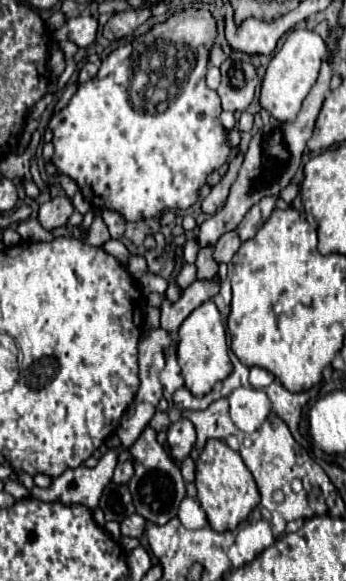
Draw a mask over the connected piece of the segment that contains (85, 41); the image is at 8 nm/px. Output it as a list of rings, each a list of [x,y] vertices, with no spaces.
[[[76,16],[76,18],[70,18],[61,28],[53,32],[53,41],[72,40],[80,48],[86,48],[88,44],[94,42],[96,32],[98,32],[96,18],[92,18],[92,16]]]

